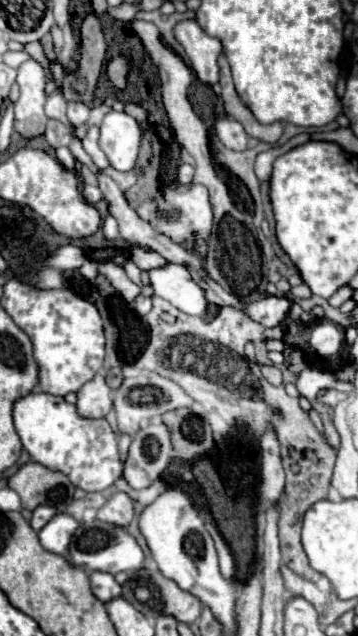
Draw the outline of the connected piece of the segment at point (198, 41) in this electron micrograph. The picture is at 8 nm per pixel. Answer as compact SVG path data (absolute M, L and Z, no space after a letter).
M181 21L175 27L175 37L185 47L197 79L205 85L215 85L219 81L217 57L221 53L221 41L209 37L197 21Z

